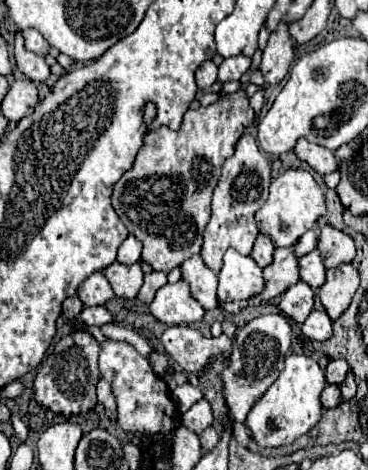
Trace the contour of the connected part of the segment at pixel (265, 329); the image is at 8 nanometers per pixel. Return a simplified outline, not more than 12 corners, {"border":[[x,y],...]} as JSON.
{"border":[[268,313],[234,337],[224,369],[230,419],[244,423],[276,381],[290,347],[284,315]]}

